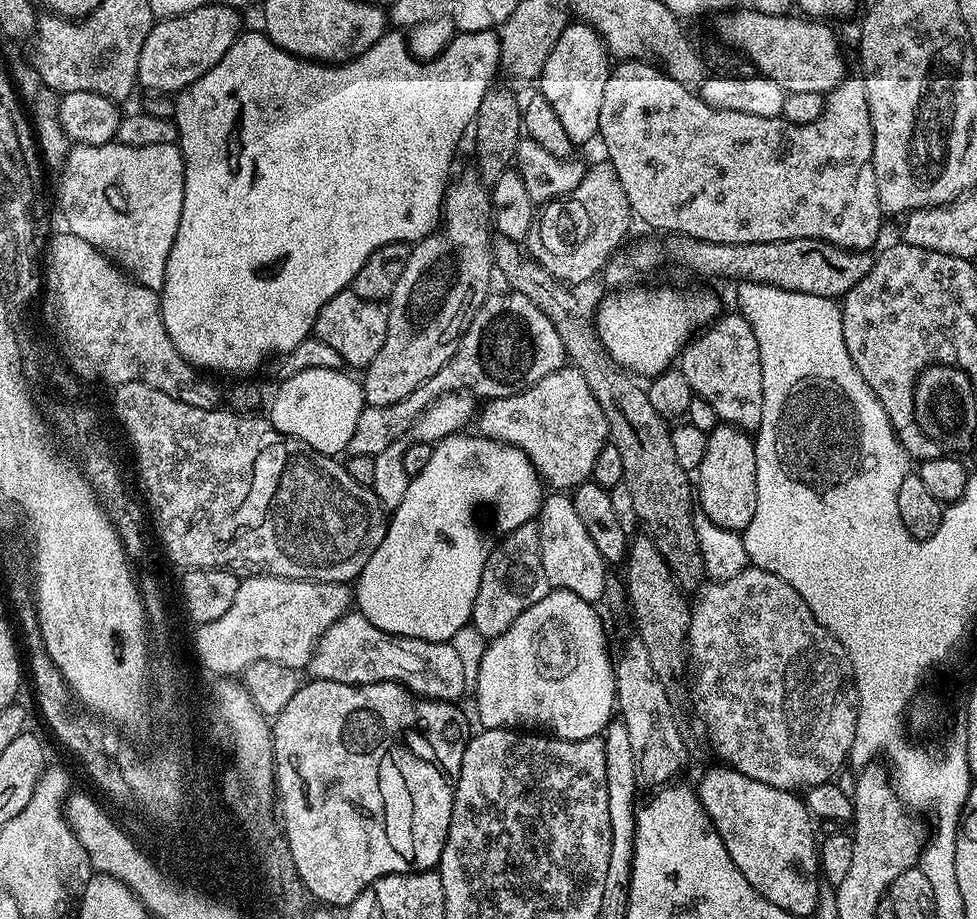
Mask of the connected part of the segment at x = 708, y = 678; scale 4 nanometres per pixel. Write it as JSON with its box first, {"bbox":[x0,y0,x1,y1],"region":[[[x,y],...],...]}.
{"bbox":[688,566,860,790],"region":[[[749,566],[725,580],[712,580],[705,583],[695,596],[696,601],[691,601],[688,617],[688,654],[691,671],[696,671],[696,708],[708,727],[708,740],[712,743],[713,750],[724,759],[721,761],[735,772],[746,774],[746,778],[766,782],[766,786],[775,788],[807,790],[816,784],[831,781],[835,772],[844,763],[849,763],[854,746],[854,726],[858,722],[860,709],[852,663],[843,644],[818,623],[810,606],[806,606],[802,594],[798,594],[798,590],[790,586],[790,582],[778,578],[778,574],[767,572],[764,568]]]}

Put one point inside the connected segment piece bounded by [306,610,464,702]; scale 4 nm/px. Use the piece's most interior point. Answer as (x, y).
(353, 651)

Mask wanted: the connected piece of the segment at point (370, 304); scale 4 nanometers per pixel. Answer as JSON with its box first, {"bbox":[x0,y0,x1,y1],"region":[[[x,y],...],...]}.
{"bbox":[312,290,388,370],"region":[[[345,290],[330,298],[330,302],[326,302],[322,310],[318,310],[318,318],[312,327],[312,336],[326,342],[326,346],[337,352],[345,365],[349,364],[349,369],[363,370],[368,367],[374,354],[382,350],[382,342],[386,342],[387,325],[388,309],[381,301],[367,300],[357,292]]]}

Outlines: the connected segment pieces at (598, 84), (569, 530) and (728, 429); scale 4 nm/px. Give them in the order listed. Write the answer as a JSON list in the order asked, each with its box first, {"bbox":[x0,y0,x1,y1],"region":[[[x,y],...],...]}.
[{"bbox":[538,22,610,146],"region":[[[572,22],[554,42],[550,58],[538,81],[538,92],[554,106],[554,112],[562,121],[573,145],[580,146],[587,140],[596,140],[602,118],[602,98],[606,91],[606,78],[610,71],[610,53],[604,40],[590,24]]]},{"bbox":[536,492,606,604],"region":[[[562,492],[549,493],[541,501],[536,519],[539,538],[540,564],[549,583],[556,588],[578,594],[584,601],[596,604],[606,592],[606,562],[598,554],[598,548],[590,539],[586,526],[579,521],[569,495]]]},{"bbox":[694,422,758,533],"region":[[[723,422],[717,424],[716,429],[708,433],[706,454],[702,454],[694,488],[698,493],[698,508],[703,516],[710,518],[710,522],[719,528],[743,533],[750,518],[754,518],[754,510],[758,506],[755,439],[745,429]]]}]

